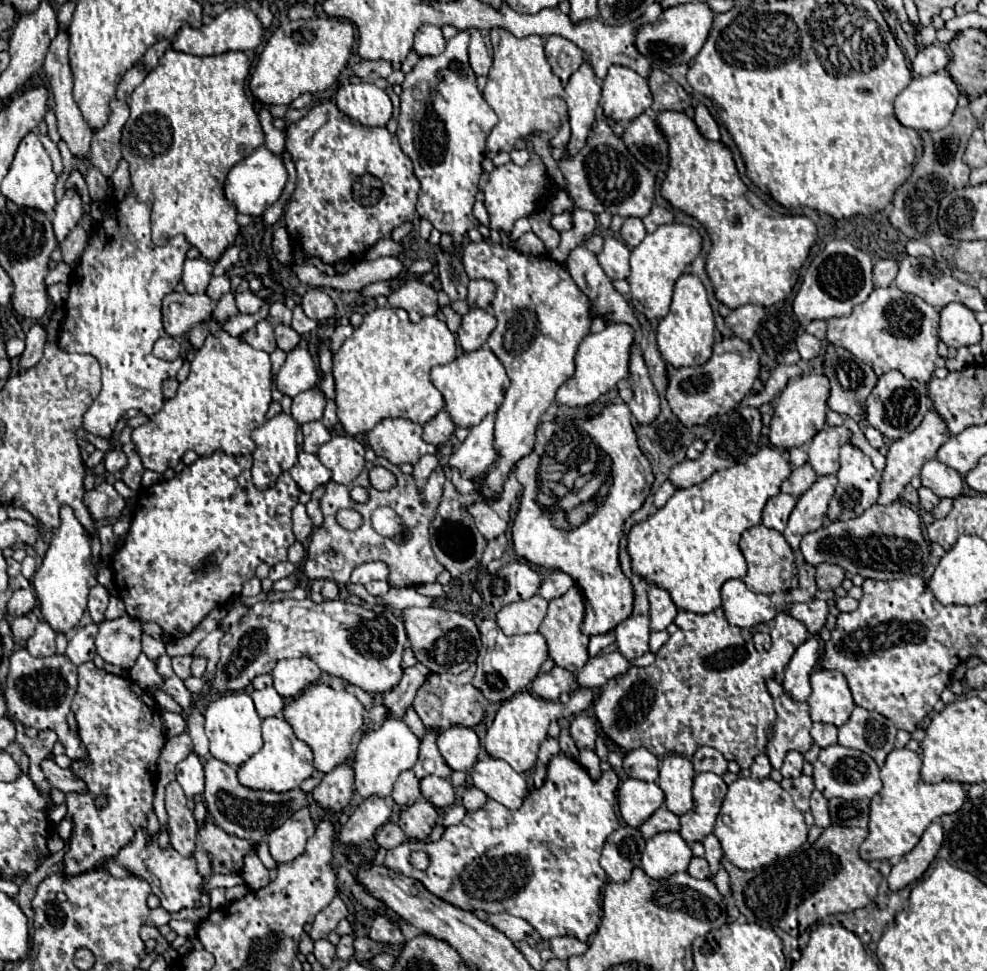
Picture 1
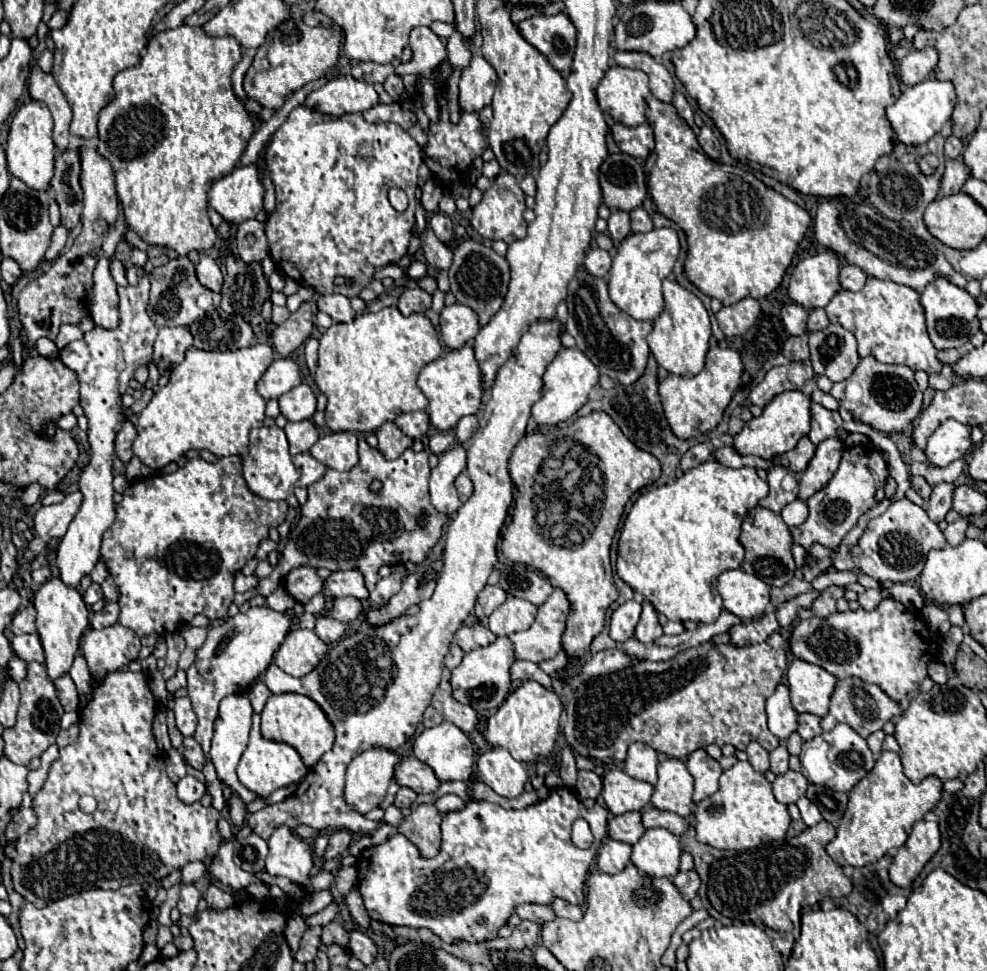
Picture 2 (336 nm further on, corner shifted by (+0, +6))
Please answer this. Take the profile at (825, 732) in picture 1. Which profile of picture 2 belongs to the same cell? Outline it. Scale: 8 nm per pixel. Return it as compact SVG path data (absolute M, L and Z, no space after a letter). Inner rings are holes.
M800 713L798 715L798 731L796 731L804 741L810 741L812 737L820 735L820 717L812 715L812 713Z

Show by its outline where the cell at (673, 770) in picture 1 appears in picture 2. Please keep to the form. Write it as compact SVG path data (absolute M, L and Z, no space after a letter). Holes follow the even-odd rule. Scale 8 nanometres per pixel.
M664 759L658 765L658 783L650 803L656 809L690 817L692 813L692 785L694 779L680 759Z

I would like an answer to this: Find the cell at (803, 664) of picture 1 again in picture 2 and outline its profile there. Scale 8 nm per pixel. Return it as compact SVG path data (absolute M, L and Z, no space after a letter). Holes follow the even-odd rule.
M780 683L774 691L774 695L766 699L766 715L768 715L768 729L780 741L786 741L790 737L790 733L796 731L798 713L794 711L794 707L790 703L788 685Z

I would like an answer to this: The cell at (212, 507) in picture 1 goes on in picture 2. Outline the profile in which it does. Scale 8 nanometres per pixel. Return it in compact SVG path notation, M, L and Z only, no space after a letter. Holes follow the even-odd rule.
M202 457L190 459L184 467L180 467L178 471L170 473L170 475L154 475L154 477L146 477L142 481L132 483L124 493L124 499L116 505L116 521L114 525L104 533L104 541L102 541L102 559L106 561L108 571L112 573L118 591L120 591L120 617L118 623L132 629L138 637L144 635L154 635L154 637L162 637L168 633L174 633L180 629L182 623L190 623L194 619L194 615L202 613L210 619L224 619L226 611L234 599L234 575L246 565L248 559L252 559L256 555L256 549L260 545L262 539L268 537L268 529L270 527L278 527L288 511L288 503L286 501L268 501L262 499L254 493L250 493L250 489L246 487L246 481L242 477L242 459L240 457L222 457L218 459L218 463L206 463Z

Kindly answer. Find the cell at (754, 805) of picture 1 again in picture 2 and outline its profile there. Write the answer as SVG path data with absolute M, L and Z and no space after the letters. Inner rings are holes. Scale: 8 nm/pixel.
M738 761L734 767L726 769L720 777L720 789L714 795L696 803L692 815L694 815L696 839L700 843L706 843L716 849L734 849L734 851L746 851L746 849L758 847L760 843L768 843L768 841L782 841L790 825L790 815L786 811L786 805L774 799L772 785L766 781L762 773L756 773L748 761Z

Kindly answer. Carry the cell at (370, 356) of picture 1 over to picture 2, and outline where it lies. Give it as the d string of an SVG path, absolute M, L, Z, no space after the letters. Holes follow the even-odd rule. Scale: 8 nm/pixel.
M396 305L358 315L352 323L332 323L320 337L316 387L328 397L326 425L330 431L372 433L400 413L422 411L428 399L416 385L422 367L442 353L440 337L422 313L404 317Z

